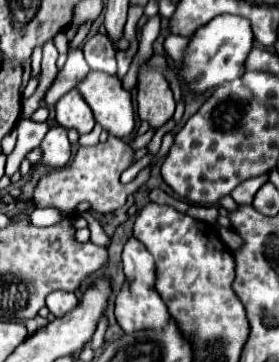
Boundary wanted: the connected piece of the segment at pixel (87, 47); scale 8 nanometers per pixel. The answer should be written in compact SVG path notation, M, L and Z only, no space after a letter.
M101 33L93 35L83 45L87 65L91 69L97 69L97 71L103 71L103 73L109 73L109 75L117 73L116 52L111 41L109 41L109 37L101 35Z

